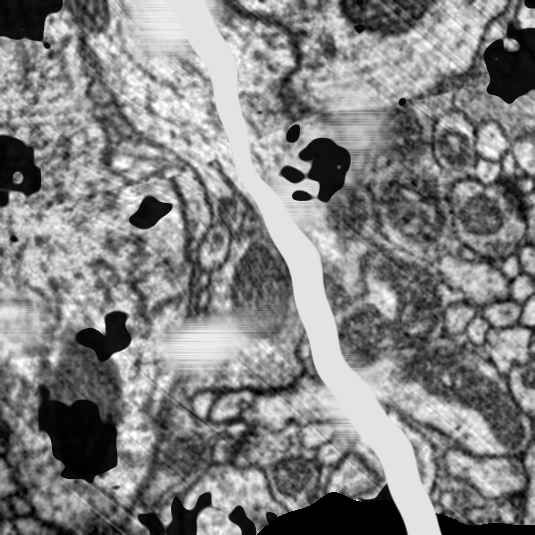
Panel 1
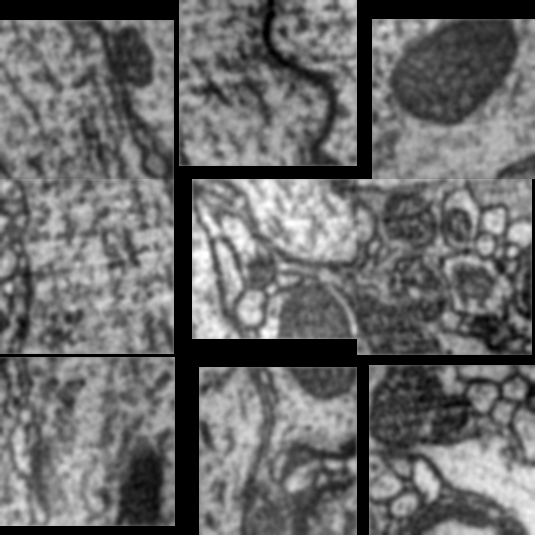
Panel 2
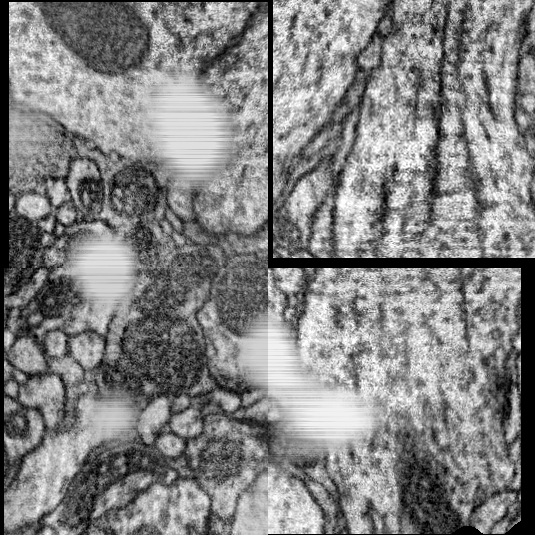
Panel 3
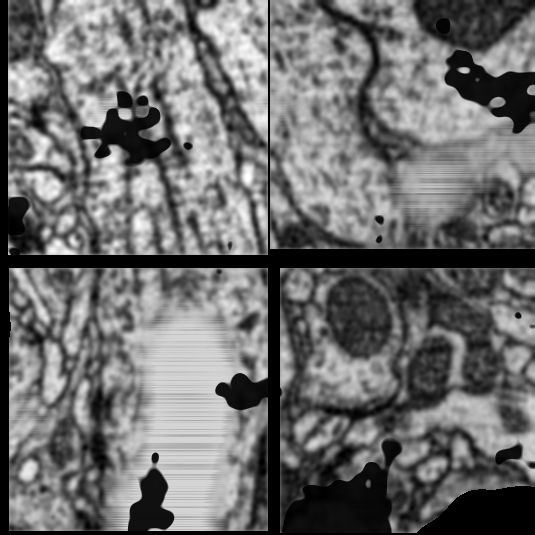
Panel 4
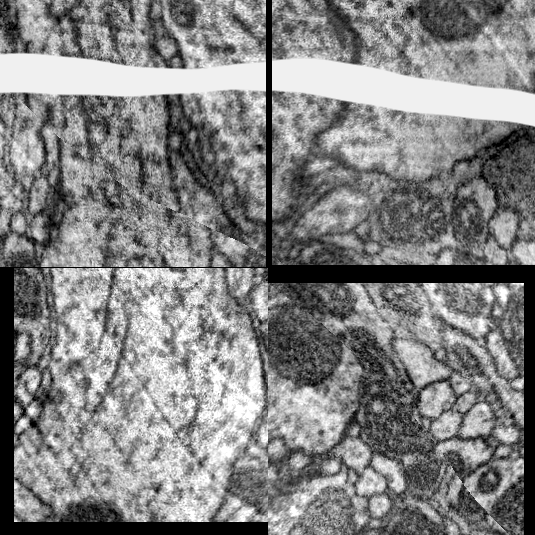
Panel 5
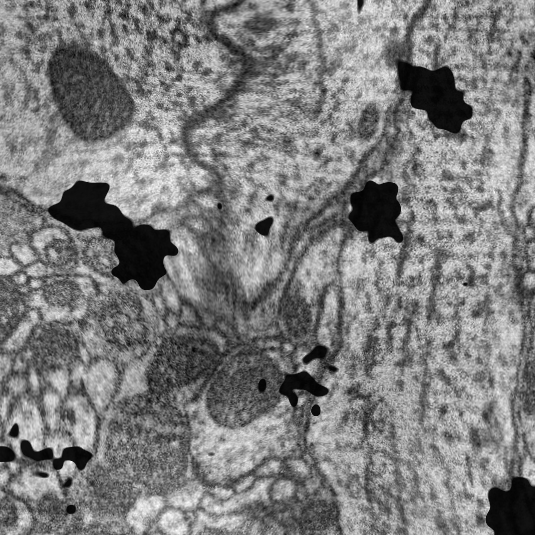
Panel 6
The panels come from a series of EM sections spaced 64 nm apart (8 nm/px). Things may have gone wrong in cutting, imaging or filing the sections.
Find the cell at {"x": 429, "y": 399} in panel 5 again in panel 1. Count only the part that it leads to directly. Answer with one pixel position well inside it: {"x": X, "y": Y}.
{"x": 459, "y": 315}

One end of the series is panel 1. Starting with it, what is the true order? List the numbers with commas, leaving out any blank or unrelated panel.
1, 4, 2, 3, 6, 5

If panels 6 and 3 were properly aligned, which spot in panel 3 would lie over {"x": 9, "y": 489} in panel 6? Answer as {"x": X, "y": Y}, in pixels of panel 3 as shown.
{"x": 18, "y": 398}

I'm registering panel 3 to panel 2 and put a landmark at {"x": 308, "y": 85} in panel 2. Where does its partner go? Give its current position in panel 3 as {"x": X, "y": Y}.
{"x": 218, "y": 64}

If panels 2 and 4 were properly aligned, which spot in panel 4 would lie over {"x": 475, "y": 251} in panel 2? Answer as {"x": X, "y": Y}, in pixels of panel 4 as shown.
{"x": 515, "y": 222}

